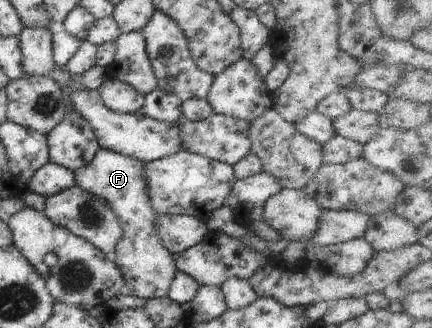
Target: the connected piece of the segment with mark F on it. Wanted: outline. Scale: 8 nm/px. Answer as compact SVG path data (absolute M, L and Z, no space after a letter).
M100 149L95 159L74 174L78 188L99 196L113 212L122 229L122 238L117 242L110 257L127 282L128 294L144 300L167 298L170 285L176 276L176 260L163 245L157 226L162 216L151 205L145 177L146 163L123 154Z

